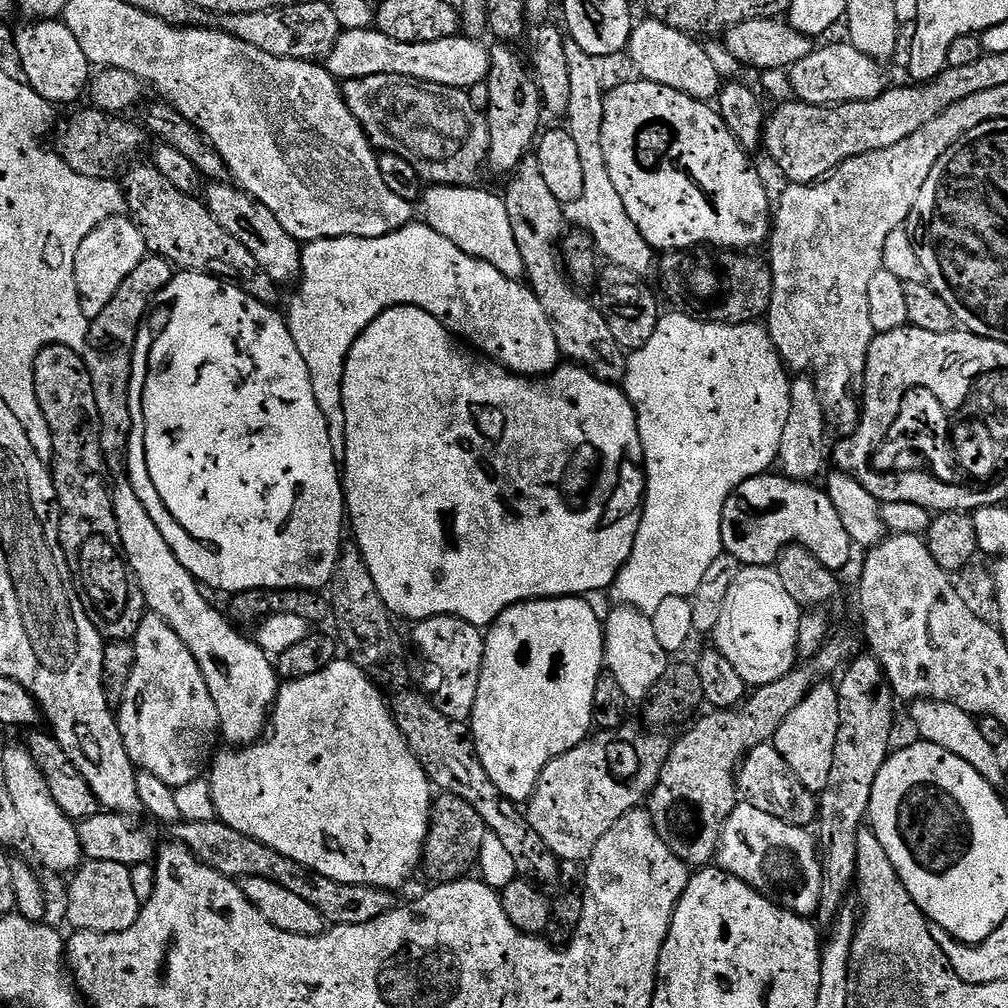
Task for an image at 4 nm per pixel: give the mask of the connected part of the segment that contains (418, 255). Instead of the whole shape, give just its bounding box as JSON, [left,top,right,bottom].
[286,222,562,454]

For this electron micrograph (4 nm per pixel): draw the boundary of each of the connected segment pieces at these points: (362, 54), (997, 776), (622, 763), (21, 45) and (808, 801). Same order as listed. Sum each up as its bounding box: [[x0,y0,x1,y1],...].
[[326,27,492,89],[911,700,1004,789],[526,722,673,862],[14,19,90,106],[738,742,818,826]]

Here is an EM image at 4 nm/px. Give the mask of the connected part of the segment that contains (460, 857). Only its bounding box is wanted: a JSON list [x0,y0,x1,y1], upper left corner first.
[422,792,488,884]

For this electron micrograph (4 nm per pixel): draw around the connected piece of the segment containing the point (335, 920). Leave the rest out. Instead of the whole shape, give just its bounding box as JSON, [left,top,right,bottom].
[174,819,398,926]

